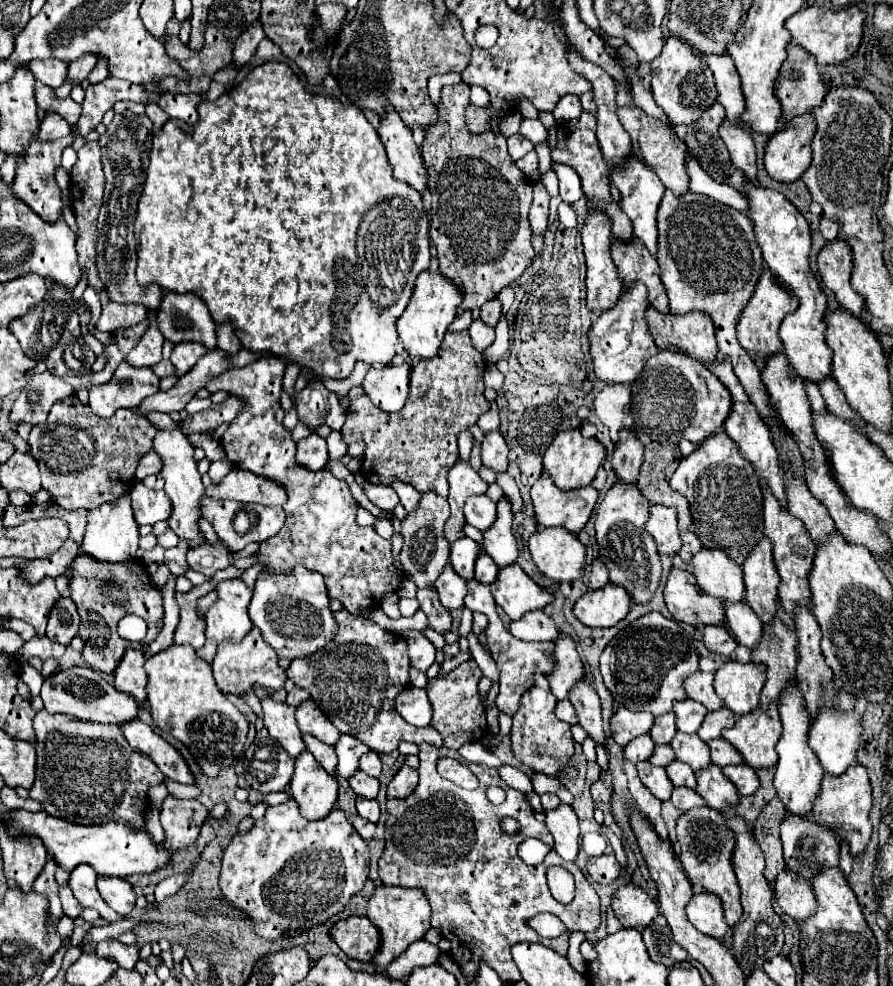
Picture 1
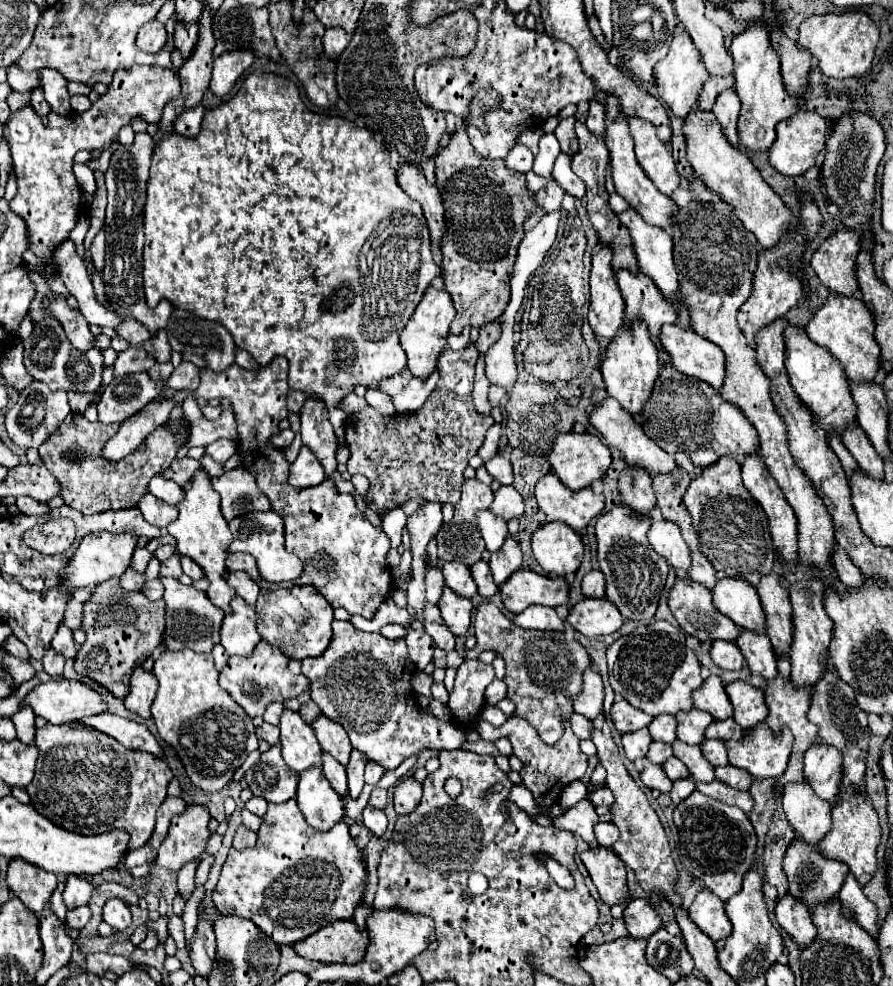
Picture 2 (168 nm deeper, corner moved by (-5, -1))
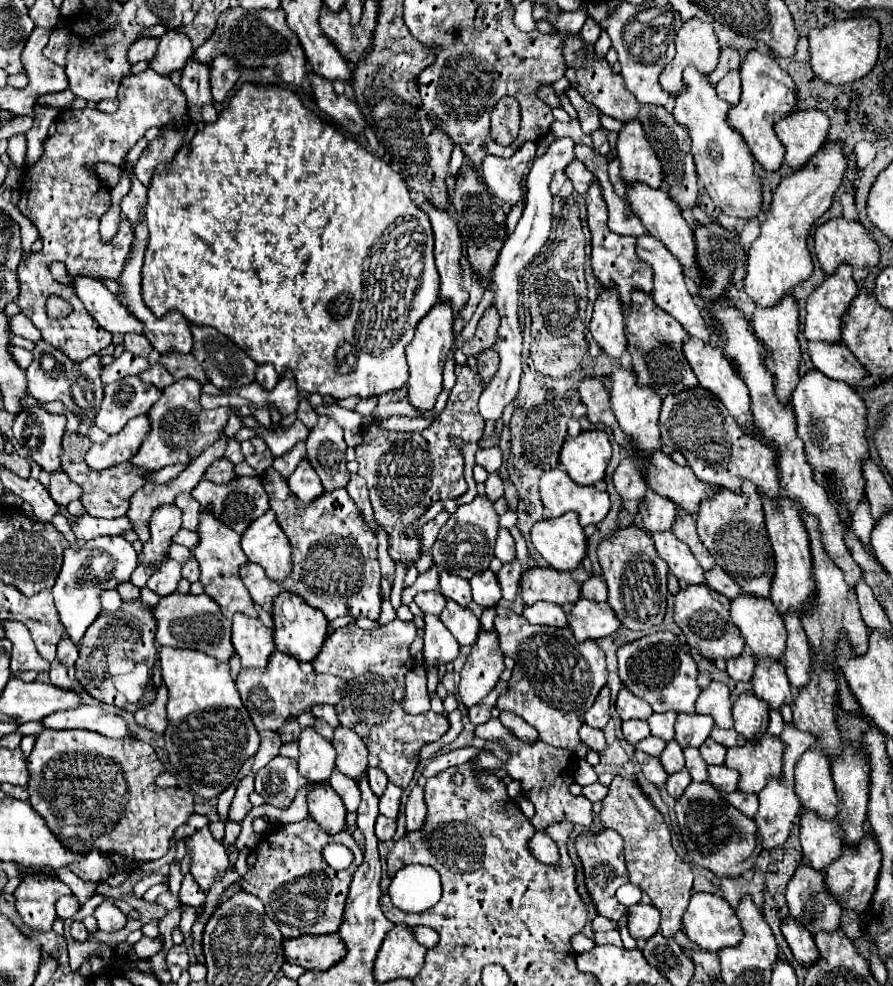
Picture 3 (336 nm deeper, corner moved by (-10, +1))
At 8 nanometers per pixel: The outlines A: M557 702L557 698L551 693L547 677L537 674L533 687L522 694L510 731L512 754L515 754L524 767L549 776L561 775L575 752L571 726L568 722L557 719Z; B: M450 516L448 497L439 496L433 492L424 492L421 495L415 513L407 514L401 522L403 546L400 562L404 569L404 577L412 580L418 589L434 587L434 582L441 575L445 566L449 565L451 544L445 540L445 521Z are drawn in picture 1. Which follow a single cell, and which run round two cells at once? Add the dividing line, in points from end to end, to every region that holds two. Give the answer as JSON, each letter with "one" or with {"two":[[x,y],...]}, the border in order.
{"A":"one","B":"one"}

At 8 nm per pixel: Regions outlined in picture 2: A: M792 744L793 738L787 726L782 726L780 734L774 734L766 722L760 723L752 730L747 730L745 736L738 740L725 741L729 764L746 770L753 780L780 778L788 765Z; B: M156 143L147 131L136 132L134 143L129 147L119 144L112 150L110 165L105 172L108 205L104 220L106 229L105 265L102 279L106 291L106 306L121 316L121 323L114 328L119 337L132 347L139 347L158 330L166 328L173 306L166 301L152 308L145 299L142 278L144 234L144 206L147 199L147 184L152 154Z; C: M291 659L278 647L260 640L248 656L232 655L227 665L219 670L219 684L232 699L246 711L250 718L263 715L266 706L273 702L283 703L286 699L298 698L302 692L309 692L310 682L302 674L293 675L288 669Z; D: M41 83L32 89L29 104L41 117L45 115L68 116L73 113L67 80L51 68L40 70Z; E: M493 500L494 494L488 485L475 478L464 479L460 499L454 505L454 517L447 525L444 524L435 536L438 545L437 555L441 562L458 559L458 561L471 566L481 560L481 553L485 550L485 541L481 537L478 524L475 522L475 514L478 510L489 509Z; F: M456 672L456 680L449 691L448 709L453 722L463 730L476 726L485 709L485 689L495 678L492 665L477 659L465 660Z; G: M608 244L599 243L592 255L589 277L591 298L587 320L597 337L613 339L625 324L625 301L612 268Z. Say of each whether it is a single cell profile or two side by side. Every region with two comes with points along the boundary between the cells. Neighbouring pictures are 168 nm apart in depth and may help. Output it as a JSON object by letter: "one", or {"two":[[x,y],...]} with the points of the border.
{"A":"one","B":{"two":[[121,318],[124,316],[135,318],[151,334]]},"C":"one","D":{"two":[[40,85],[42,94],[52,114]]},"E":"one","F":"one","G":"one"}

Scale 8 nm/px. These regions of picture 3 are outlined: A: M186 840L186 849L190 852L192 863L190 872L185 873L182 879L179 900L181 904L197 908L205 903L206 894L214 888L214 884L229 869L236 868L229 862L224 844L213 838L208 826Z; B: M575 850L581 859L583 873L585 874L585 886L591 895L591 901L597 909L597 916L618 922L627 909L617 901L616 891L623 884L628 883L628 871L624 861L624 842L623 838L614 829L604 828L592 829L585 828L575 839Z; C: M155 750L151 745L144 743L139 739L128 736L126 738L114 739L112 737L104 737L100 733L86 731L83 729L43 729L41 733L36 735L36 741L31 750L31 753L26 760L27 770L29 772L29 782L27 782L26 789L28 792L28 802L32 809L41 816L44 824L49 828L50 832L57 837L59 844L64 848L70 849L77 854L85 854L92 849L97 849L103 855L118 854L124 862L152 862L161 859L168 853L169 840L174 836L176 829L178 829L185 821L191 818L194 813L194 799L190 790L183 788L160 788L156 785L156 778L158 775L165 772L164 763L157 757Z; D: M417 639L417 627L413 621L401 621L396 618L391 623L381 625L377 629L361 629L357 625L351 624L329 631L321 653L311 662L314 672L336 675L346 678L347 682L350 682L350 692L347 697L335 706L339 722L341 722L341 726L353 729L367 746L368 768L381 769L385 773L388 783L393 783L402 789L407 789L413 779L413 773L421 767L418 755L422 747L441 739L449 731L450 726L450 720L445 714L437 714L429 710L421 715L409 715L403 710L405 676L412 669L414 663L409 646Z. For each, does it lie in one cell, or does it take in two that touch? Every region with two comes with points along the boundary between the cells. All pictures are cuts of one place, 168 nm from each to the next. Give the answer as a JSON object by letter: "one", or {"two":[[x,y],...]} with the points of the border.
{"A":{"two":[[190,872],[195,882],[206,893]]},"B":"one","C":"one","D":"one"}

